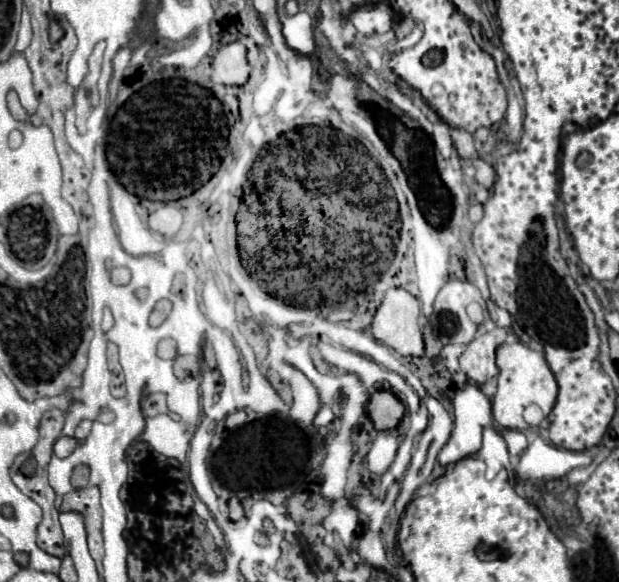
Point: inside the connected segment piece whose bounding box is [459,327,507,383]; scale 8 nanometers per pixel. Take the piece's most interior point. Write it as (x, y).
(478, 360)

